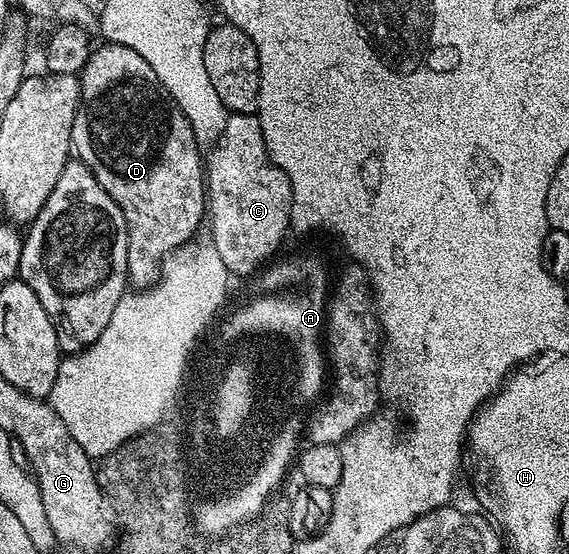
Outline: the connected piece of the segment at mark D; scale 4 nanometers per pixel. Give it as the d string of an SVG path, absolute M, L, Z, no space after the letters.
M110 42L102 45L104 48L96 47L84 65L79 76L79 108L73 118L73 130L71 131L71 146L74 155L82 161L84 166L94 174L97 182L111 198L117 202L117 206L123 212L125 226L127 227L127 279L136 289L145 290L149 288L159 277L163 260L174 252L176 248L192 243L196 239L195 231L199 228L199 223L205 220L205 160L199 151L201 145L198 138L194 136L193 126L186 120L185 114L178 105L171 99L170 93L163 88L163 84L153 74L153 66L137 54L137 50L129 50L129 46L121 46Z

